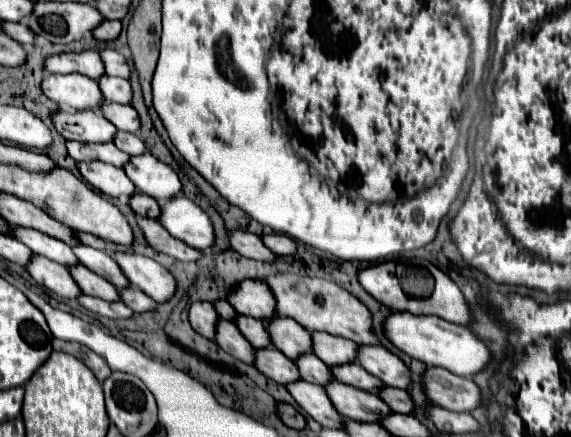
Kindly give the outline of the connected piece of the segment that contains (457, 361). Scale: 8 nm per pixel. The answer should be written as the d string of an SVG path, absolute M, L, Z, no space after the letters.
M392 311L384 319L384 337L392 345L396 345L400 351L404 351L406 355L420 359L426 365L444 367L444 369L448 369L456 375L464 375L464 377L470 377L470 375L478 373L480 369L484 369L484 365L488 363L488 357L490 357L488 347L466 327L444 321L434 315L412 315L408 311Z

